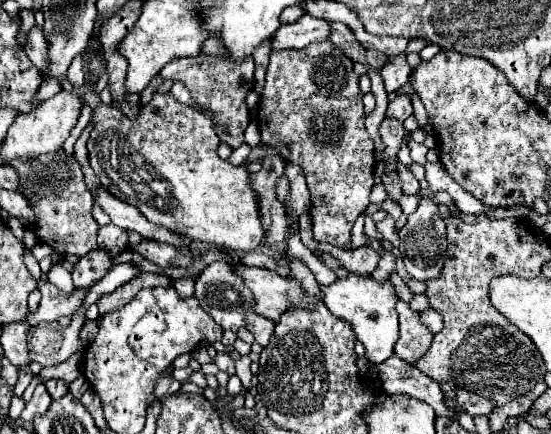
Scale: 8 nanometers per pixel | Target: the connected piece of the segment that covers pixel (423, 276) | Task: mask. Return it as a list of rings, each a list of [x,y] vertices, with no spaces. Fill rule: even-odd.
[[[420,197],[418,209],[408,215],[406,225],[398,231],[400,235],[400,253],[404,257],[404,265],[410,273],[410,277],[418,279],[418,281],[428,281],[428,279],[436,279],[440,277],[440,271],[444,267],[444,259],[446,259],[446,225],[444,219],[440,217],[438,211],[438,203],[434,203],[430,197]]]

